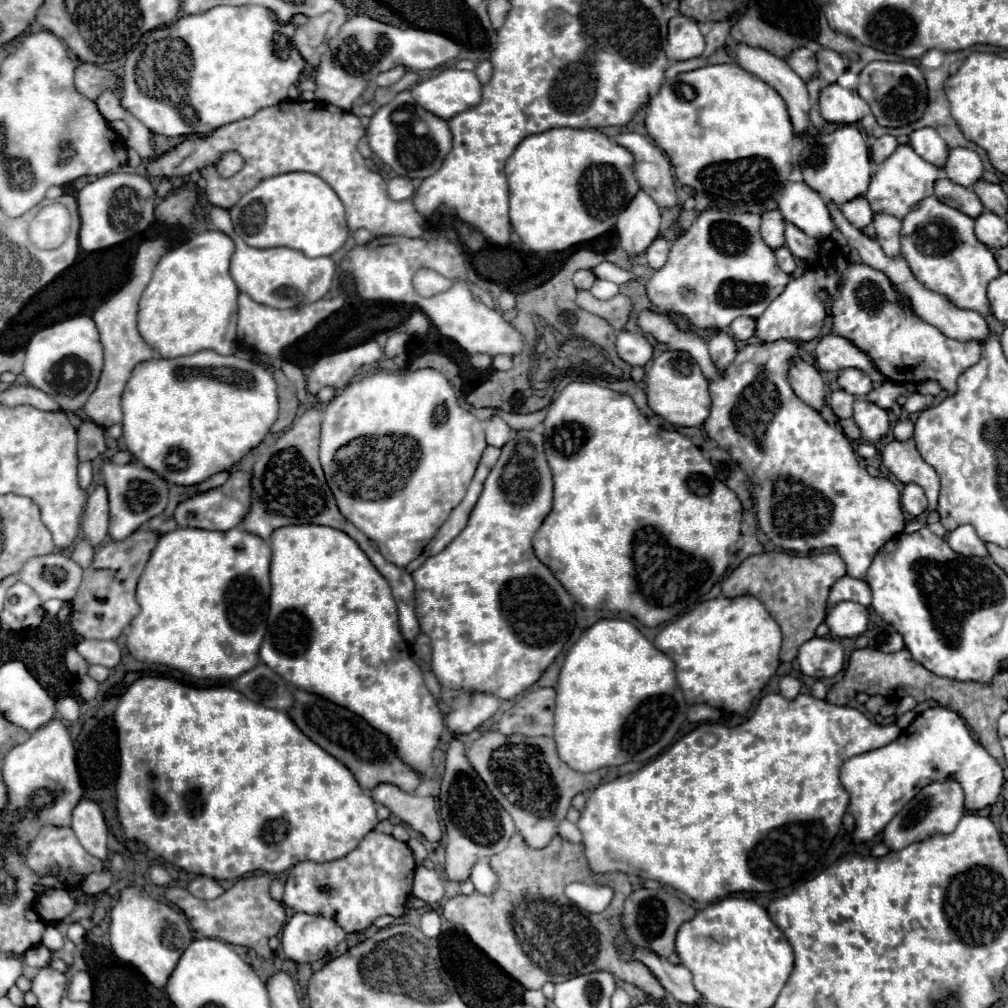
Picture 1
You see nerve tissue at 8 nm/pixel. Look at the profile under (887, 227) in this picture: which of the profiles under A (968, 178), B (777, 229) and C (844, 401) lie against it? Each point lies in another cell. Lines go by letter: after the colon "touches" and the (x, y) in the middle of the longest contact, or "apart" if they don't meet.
A: apart
B: apart
C: apart

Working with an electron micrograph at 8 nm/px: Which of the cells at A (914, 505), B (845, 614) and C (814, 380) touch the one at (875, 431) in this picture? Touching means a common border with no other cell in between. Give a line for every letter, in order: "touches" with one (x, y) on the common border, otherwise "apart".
A: apart
B: apart
C: apart

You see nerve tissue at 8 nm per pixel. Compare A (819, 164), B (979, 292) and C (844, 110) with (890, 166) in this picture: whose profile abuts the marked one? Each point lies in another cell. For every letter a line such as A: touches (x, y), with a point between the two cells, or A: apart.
A: touches (870, 180)
B: touches (916, 206)
C: apart

